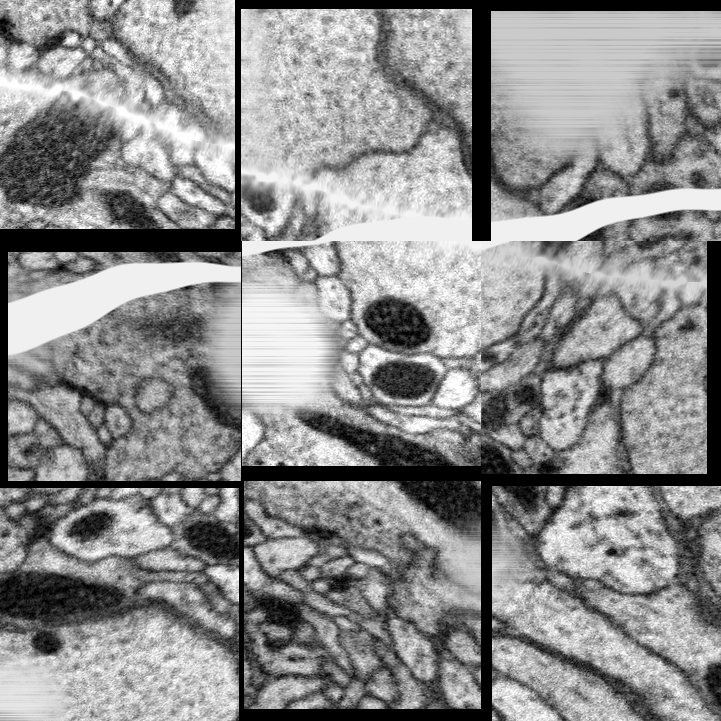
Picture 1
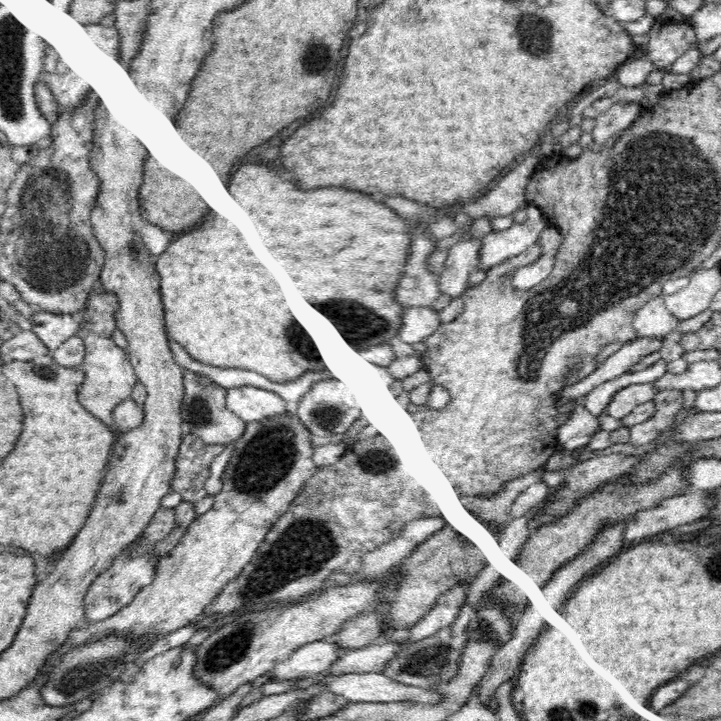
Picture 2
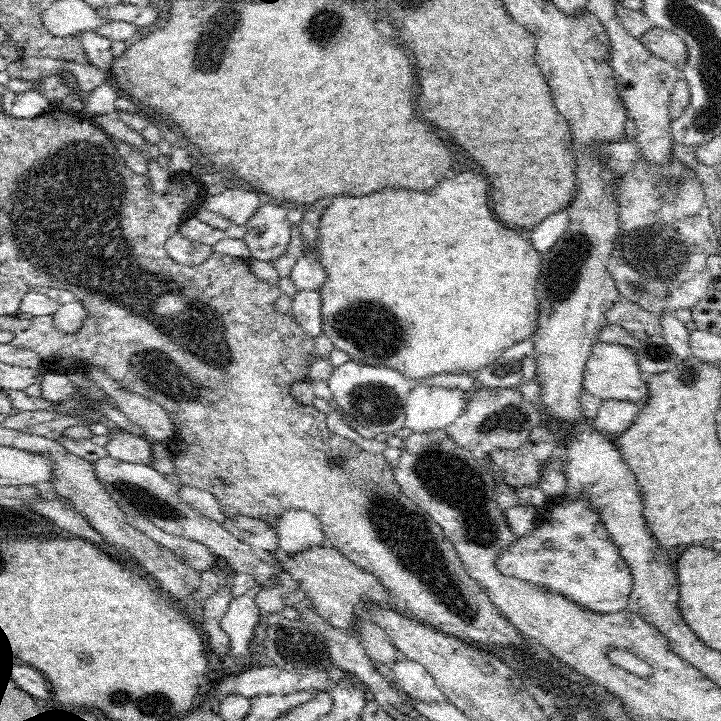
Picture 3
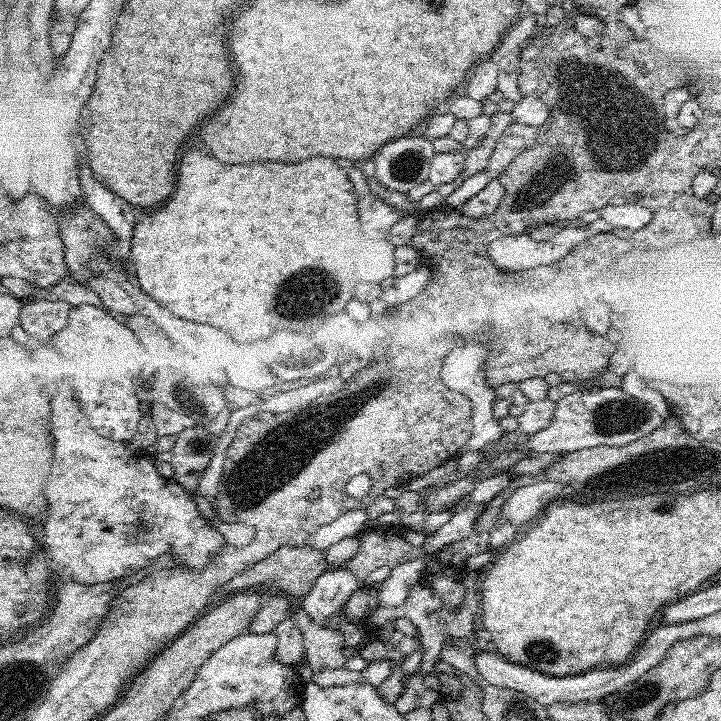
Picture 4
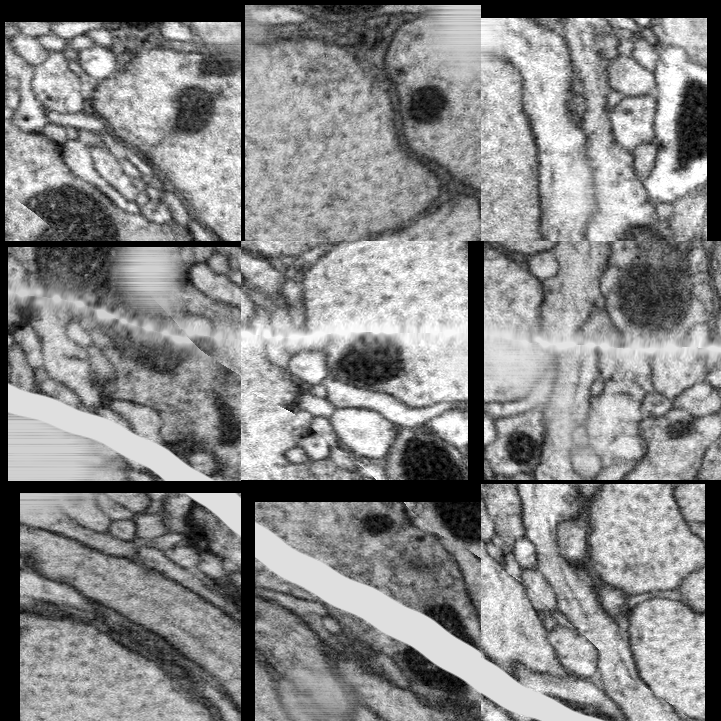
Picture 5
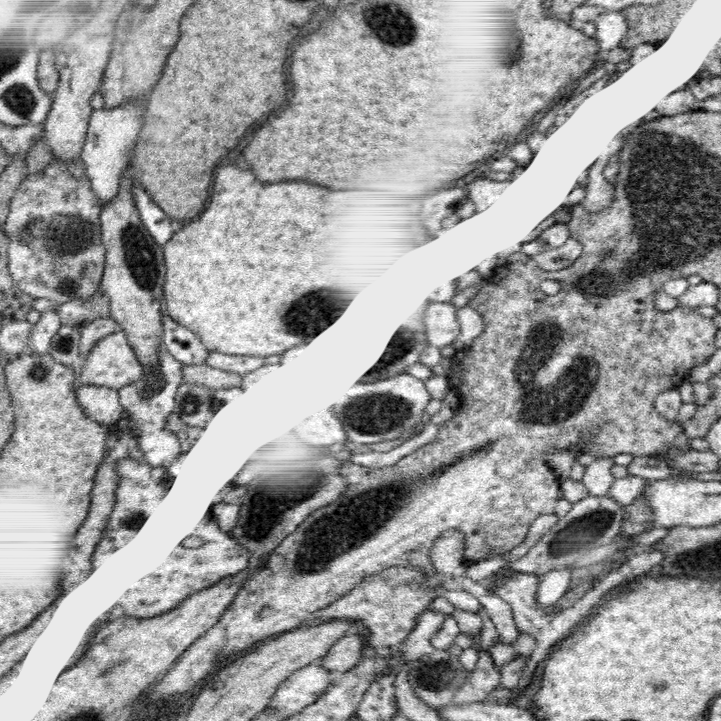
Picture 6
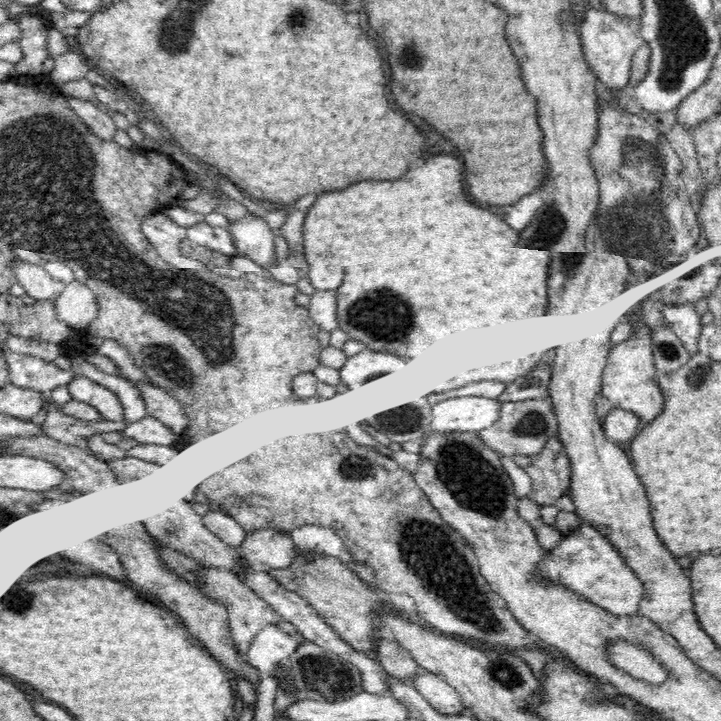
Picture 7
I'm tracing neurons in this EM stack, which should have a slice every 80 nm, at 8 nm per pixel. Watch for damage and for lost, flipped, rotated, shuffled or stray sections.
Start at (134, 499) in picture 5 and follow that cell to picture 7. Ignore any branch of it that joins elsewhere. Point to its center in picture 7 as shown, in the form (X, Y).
(109, 404)

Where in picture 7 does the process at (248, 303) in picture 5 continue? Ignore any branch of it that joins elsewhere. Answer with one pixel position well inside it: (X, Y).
(217, 238)

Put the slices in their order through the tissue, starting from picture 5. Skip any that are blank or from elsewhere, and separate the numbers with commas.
5, 2, 7, 3, 6, 1, 4

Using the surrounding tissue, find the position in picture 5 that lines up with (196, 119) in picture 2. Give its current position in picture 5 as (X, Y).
(519, 182)

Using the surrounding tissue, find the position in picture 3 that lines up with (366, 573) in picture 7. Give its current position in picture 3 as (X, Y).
(343, 554)

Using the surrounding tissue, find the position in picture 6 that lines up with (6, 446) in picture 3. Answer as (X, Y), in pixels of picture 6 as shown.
(707, 481)

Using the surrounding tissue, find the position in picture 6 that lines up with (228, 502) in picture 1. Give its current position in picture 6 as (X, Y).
(563, 497)

